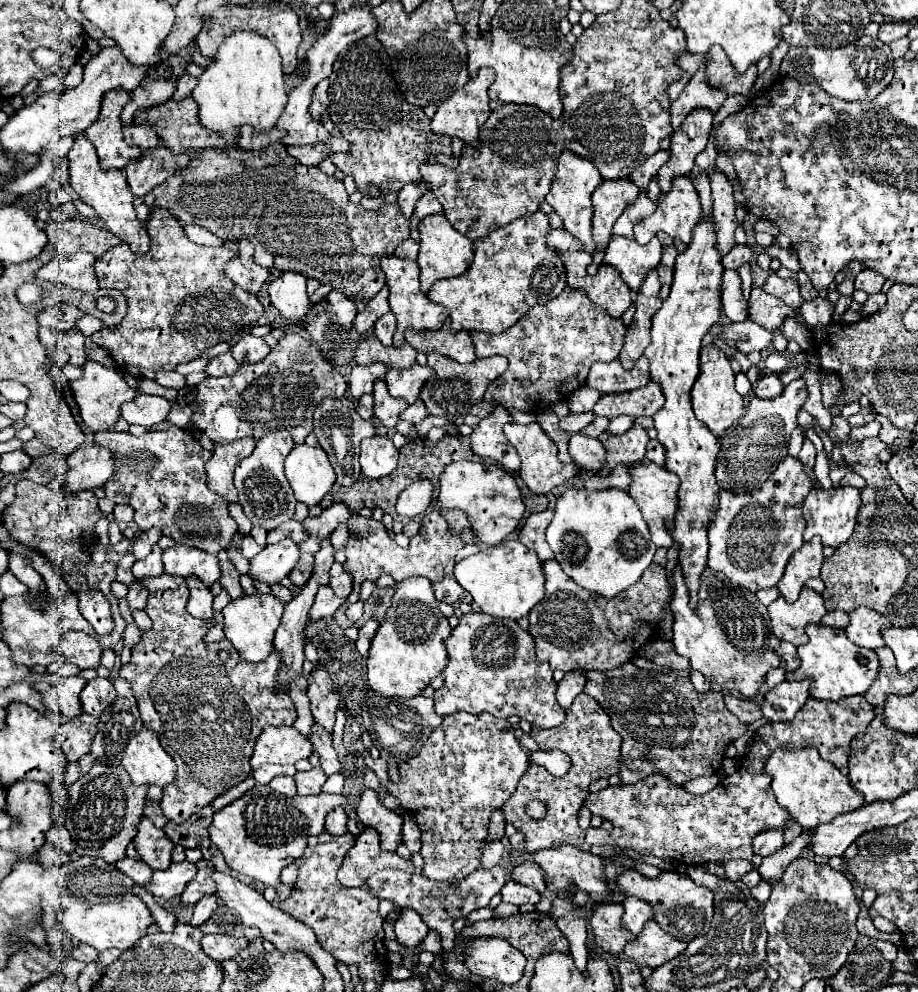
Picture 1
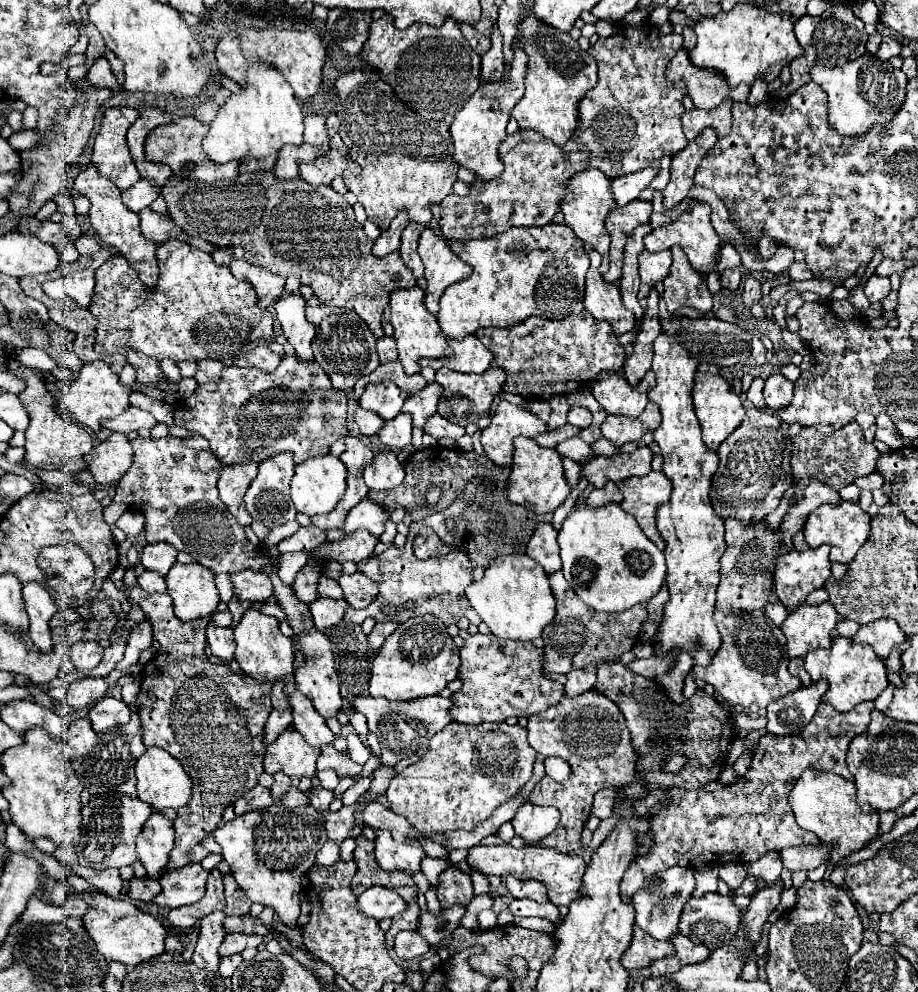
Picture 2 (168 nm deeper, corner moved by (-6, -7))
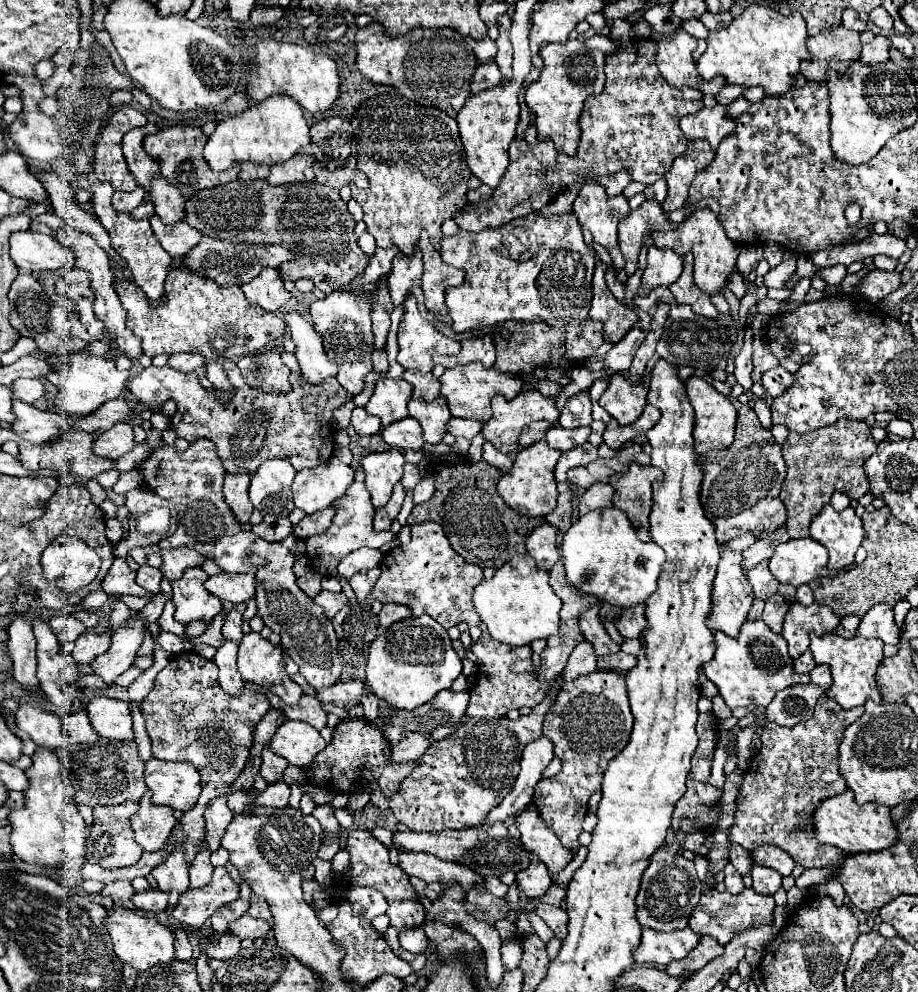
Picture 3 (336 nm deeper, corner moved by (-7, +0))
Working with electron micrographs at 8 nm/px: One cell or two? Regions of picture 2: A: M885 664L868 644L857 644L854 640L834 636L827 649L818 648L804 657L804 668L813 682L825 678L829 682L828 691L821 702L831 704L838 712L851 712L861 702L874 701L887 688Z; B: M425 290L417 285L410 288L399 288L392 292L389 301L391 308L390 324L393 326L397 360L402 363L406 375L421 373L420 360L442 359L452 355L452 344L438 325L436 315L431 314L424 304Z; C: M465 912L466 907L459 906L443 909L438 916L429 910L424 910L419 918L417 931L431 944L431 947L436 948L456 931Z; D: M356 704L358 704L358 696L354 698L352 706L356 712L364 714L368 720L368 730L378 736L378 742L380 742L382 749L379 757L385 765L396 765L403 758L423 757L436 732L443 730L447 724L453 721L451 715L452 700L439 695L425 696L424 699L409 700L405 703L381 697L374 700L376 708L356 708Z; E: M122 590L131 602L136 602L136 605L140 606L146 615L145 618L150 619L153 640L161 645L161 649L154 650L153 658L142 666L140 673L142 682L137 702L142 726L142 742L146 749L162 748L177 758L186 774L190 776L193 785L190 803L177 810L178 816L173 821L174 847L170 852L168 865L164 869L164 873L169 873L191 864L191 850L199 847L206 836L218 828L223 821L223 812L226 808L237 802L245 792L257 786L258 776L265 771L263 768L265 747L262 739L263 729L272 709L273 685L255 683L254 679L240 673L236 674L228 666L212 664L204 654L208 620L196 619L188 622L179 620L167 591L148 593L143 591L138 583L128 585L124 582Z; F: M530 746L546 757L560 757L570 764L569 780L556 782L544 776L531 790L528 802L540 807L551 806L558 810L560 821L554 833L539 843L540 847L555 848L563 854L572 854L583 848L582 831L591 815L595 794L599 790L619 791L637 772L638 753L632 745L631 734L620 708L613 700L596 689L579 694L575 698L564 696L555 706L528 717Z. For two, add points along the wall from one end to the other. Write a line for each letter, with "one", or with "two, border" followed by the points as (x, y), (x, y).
A: one
B: one
C: one
D: one
E: one
F: one

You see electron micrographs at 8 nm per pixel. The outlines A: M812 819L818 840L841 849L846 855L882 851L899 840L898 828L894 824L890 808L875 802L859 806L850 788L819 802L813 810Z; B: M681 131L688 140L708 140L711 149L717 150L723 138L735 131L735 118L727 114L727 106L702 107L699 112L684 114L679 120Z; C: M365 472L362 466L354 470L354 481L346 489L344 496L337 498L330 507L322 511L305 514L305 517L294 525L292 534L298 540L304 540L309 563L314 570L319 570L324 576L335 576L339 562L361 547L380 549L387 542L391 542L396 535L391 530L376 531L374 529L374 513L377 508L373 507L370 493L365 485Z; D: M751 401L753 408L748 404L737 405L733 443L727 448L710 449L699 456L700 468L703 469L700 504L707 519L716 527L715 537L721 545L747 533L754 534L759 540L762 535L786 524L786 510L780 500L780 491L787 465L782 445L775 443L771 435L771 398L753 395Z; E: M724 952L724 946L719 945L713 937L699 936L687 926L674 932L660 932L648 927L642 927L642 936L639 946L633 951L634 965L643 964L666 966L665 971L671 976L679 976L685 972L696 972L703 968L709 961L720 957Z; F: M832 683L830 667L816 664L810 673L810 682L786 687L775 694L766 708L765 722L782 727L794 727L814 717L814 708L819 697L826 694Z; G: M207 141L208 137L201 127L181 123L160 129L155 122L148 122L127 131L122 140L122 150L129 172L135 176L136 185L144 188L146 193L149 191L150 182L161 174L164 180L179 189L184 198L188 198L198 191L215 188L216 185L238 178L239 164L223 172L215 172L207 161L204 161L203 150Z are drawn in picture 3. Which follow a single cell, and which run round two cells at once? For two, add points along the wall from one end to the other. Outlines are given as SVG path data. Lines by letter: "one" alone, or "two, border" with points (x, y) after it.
A: one
B: one
C: two, border (332, 506), (333, 515), (328, 527), (304, 540)
D: two, border (753, 408), (752, 410), (760, 423), (764, 427), (770, 428)
E: two, border (700, 936), (697, 943), (687, 954), (678, 959), (671, 960), (665, 965)
F: one
G: two, border (160, 129), (157, 132), (148, 134), (142, 141), (142, 148), (158, 165), (160, 173)

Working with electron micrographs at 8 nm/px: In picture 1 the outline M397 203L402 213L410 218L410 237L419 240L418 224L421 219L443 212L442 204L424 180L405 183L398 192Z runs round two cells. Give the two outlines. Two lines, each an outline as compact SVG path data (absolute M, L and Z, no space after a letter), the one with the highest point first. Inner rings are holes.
M424 180L405 183L402 189L400 189L397 196L397 203L407 218L413 215L418 200L422 195L428 193L428 191L431 190L429 189L428 183Z
M428 191L425 195L422 195L418 200L418 204L414 208L413 215L410 216L410 226L411 232L410 237L414 240L419 240L419 232L418 232L418 224L420 223L421 219L427 217L427 215L432 215L436 213L443 212L442 204L438 201L438 198L434 193Z

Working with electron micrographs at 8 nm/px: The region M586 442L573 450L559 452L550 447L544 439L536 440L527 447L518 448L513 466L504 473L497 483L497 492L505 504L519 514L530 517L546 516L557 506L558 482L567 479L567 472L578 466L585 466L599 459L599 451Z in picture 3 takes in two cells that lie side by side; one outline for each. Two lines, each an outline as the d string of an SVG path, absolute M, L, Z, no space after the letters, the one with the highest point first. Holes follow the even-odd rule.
M544 439L536 440L527 447L518 448L513 466L504 473L497 483L497 492L505 504L519 514L530 517L546 516L557 506L558 481L555 478L555 466L562 452L550 447Z
M586 442L573 450L562 452L561 458L555 466L555 478L558 482L567 479L567 472L578 466L585 466L599 459L599 451Z

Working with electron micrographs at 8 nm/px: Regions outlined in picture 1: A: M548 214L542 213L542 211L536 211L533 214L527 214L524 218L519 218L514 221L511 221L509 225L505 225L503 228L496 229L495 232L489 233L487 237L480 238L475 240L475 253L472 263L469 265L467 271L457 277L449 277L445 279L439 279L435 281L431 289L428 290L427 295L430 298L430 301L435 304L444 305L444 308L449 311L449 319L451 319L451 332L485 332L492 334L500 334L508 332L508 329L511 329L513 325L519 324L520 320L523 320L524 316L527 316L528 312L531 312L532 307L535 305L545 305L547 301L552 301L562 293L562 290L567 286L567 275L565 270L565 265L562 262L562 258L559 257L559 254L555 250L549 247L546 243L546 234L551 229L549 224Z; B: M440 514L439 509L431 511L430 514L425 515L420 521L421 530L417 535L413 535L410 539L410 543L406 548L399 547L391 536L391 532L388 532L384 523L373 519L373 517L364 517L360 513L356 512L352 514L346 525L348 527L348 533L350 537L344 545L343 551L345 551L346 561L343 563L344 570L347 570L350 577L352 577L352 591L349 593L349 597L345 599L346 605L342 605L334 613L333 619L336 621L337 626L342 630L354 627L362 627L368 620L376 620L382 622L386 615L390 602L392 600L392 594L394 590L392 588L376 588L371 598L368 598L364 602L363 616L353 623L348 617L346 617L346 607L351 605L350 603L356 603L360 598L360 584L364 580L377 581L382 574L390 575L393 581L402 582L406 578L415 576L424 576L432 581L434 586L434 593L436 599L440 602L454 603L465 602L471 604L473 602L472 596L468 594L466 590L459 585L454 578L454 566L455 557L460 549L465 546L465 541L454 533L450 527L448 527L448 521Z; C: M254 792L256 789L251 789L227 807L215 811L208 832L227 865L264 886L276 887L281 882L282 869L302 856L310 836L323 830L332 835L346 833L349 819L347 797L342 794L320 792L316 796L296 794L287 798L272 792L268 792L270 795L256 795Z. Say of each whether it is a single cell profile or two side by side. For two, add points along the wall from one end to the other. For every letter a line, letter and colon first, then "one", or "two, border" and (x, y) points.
A: one
B: one
C: two, border (345, 807), (336, 806), (324, 818), (323, 827), (325, 829)

